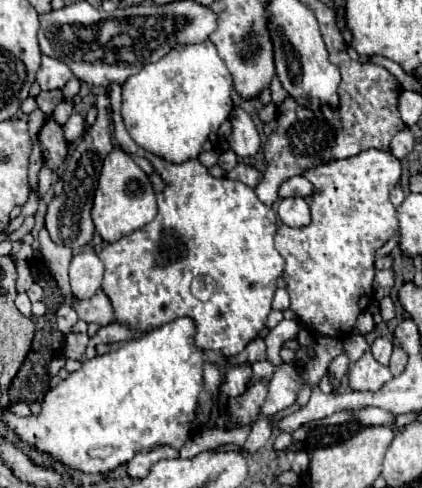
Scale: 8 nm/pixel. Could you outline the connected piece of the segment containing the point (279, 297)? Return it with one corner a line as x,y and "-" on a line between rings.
278,288
272,301
272,309
284,311
289,309
289,306
290,298
287,290
284,288

